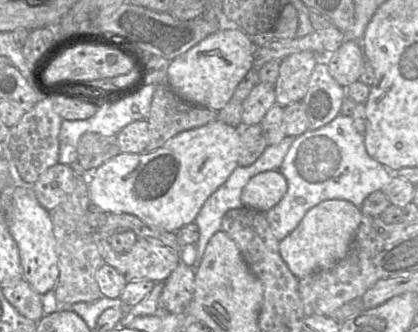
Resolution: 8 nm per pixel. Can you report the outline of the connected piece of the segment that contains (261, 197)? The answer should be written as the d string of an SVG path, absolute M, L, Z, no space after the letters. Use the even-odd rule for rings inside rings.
M279 170L261 172L244 187L244 207L266 213L277 205L287 192L287 180Z

